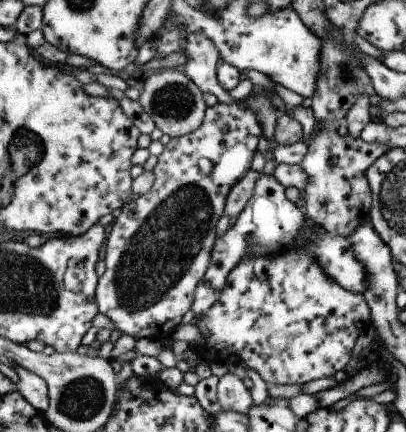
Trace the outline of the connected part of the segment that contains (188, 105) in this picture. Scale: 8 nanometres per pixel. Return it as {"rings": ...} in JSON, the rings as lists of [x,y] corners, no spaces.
{"rings":[[[169,68],[143,77],[143,92],[137,101],[155,126],[171,138],[179,138],[199,129],[206,118],[207,103],[203,91],[191,81],[184,68]]]}

